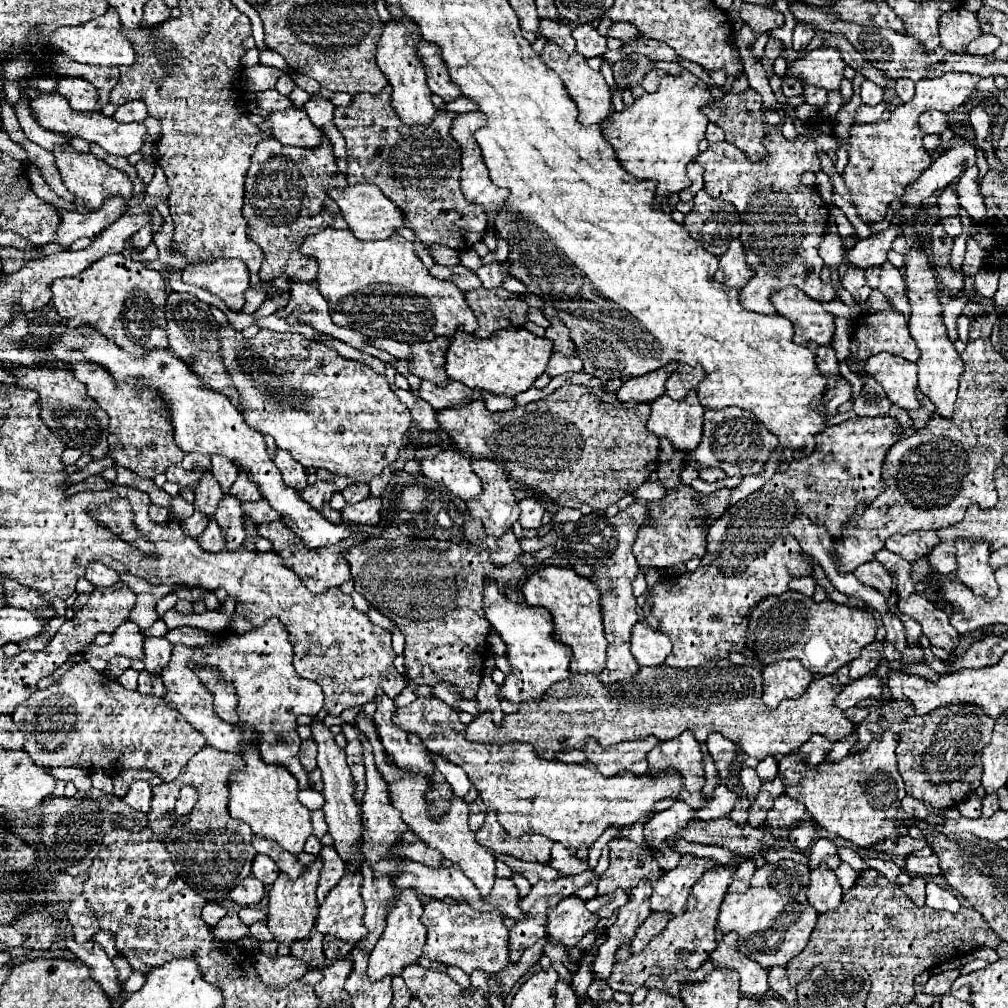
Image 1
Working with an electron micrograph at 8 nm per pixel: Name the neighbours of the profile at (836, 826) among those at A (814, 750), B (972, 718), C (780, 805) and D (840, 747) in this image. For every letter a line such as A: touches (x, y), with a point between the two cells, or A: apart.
A: touches (807, 762)
B: touches (894, 751)
C: touches (799, 801)
D: touches (835, 760)

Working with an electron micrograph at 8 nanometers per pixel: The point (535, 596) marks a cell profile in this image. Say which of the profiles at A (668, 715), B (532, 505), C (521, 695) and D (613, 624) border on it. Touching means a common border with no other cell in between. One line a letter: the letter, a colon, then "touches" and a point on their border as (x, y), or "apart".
A: touches (585, 673)
B: apart
C: touches (553, 630)
D: touches (601, 608)

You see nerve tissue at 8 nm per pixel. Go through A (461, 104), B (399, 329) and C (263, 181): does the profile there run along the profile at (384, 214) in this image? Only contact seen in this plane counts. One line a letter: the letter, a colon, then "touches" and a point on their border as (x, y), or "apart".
A: apart
B: touches (370, 239)
C: touches (337, 203)

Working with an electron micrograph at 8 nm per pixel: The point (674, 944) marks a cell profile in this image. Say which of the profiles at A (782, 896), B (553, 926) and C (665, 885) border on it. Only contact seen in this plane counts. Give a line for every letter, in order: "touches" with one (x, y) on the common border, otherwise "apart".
A: touches (718, 909)
B: apart
C: touches (691, 890)

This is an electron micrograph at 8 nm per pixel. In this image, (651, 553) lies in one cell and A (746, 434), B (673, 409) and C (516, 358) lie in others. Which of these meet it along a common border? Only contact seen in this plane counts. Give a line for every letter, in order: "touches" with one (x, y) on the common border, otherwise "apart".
A: touches (681, 478)
B: touches (681, 450)
C: apart

